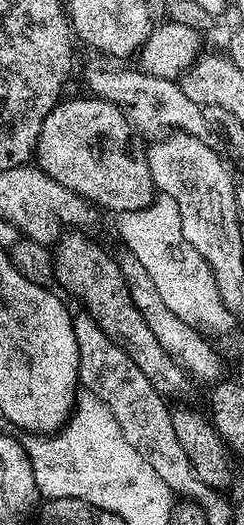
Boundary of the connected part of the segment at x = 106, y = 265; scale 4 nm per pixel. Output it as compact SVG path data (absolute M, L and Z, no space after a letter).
M66 232L56 242L56 284L61 284L71 296L81 300L80 308L91 319L95 319L101 330L112 341L119 343L119 347L123 347L123 351L127 351L131 359L135 359L135 367L139 367L139 371L143 371L143 375L151 379L151 387L155 387L155 391L159 391L166 399L183 396L191 386L191 378L184 367L173 361L167 351L163 351L159 339L155 339L151 327L147 327L147 319L143 319L139 307L135 305L129 284L125 282L120 260L116 256L113 258L99 242L92 241L81 233L84 232Z

